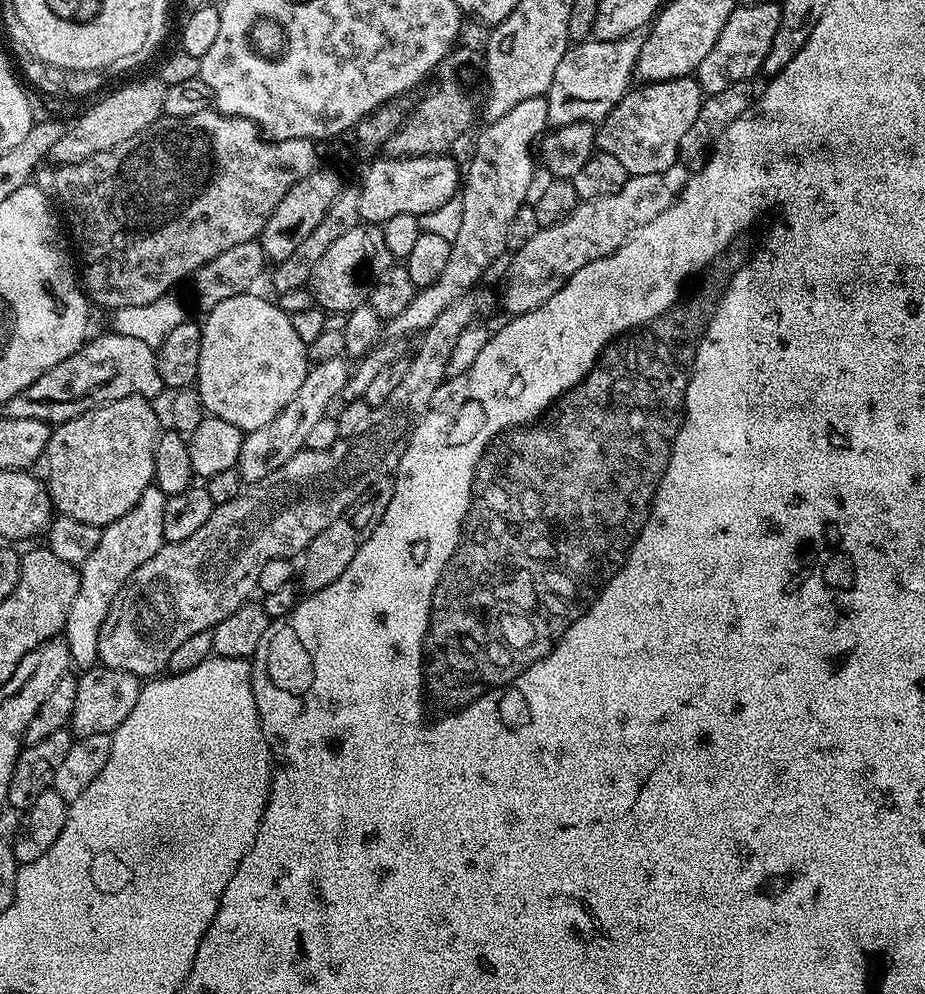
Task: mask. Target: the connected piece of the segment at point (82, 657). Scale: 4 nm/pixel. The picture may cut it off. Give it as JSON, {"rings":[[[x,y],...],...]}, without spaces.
{"rings":[[[148,488],[138,498],[138,502],[122,518],[107,525],[101,531],[98,546],[94,546],[94,554],[86,558],[86,562],[79,565],[80,585],[78,594],[74,594],[74,602],[70,602],[70,614],[66,614],[64,641],[70,646],[70,658],[77,669],[87,670],[97,667],[98,634],[102,630],[102,622],[106,622],[106,614],[110,606],[119,597],[124,583],[158,550],[163,548],[166,541],[162,534],[162,514],[166,510],[168,497],[161,488]]]}

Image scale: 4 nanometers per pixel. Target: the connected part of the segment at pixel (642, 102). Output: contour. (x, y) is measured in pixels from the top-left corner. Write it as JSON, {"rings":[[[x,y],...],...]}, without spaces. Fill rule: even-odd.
{"rings":[[[679,76],[673,80],[653,80],[633,87],[610,110],[610,114],[599,121],[596,128],[596,148],[599,151],[618,158],[622,166],[626,166],[629,176],[638,174],[664,174],[667,168],[677,163],[680,155],[680,143],[685,136],[687,128],[694,122],[698,115],[702,93],[700,84],[692,76]]]}

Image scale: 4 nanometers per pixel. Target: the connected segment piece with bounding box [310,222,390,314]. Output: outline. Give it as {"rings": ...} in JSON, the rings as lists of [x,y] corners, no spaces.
{"rings":[[[357,223],[344,229],[339,236],[330,242],[330,246],[316,256],[316,264],[312,267],[310,291],[317,308],[323,308],[328,314],[347,314],[356,309],[356,271],[363,264],[389,263],[390,257],[386,250],[383,231],[375,224]]]}

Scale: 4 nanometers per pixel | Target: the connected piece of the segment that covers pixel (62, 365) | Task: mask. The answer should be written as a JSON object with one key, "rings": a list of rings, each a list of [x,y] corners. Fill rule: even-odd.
{"rings":[[[108,330],[105,336],[93,335],[70,358],[50,366],[42,378],[30,382],[30,390],[18,390],[14,398],[2,405],[3,415],[10,418],[38,418],[50,426],[64,424],[81,416],[99,404],[109,404],[127,396],[145,396],[155,401],[159,392],[165,391],[162,378],[158,378],[155,351],[130,338]]]}

